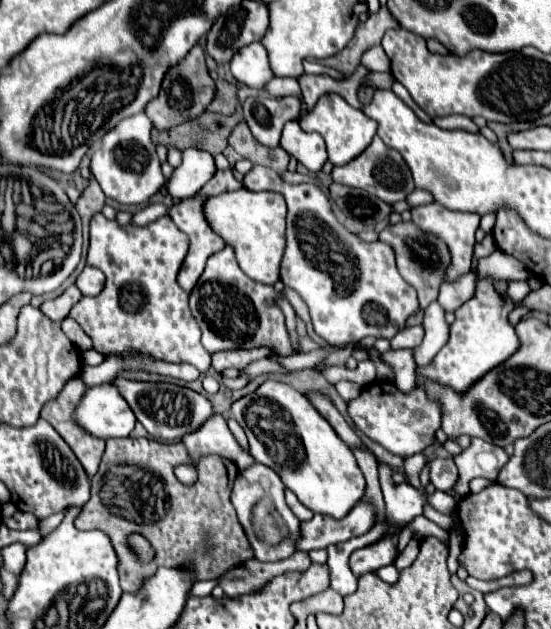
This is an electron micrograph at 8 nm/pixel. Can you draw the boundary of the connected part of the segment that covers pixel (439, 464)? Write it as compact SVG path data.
M436 458L430 460L430 482L436 486L436 490L448 490L456 484L458 480L458 470L452 458Z

